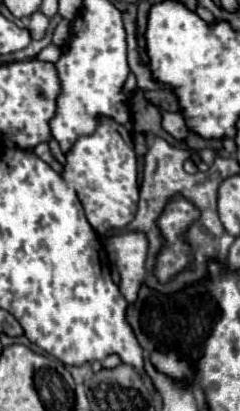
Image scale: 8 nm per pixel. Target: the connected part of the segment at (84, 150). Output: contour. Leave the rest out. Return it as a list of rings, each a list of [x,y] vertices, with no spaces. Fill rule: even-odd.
[[[100,118],[100,126],[96,126],[96,134],[76,138],[76,146],[68,150],[66,164],[60,172],[64,182],[74,188],[78,200],[84,206],[86,218],[90,226],[98,234],[106,234],[108,230],[126,228],[138,204],[138,174],[136,174],[136,152],[132,134],[126,126],[118,124],[112,118]],[[122,134],[128,134],[128,142]]]

